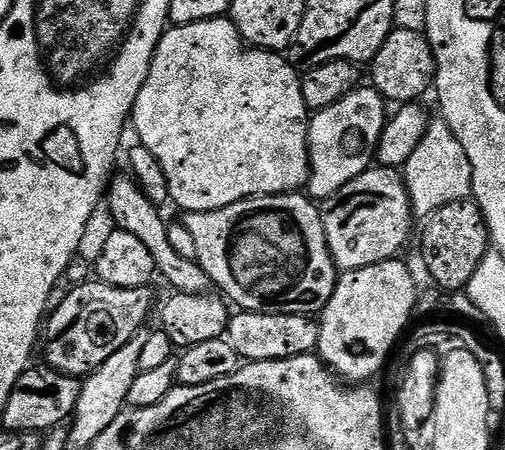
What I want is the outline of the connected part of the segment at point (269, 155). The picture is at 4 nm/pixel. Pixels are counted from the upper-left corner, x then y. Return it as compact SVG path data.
M227 16L211 17L208 21L169 28L158 43L156 58L152 60L148 78L138 95L136 105L132 108L131 128L136 128L136 133L140 136L137 137L139 144L145 145L150 151L150 155L154 155L154 159L158 159L158 163L162 163L162 171L166 171L166 183L171 204L173 206L176 204L184 213L209 213L215 209L245 201L248 197L275 197L277 193L294 193L303 190L308 184L310 110L302 99L301 74L294 68L287 56L266 49L245 47L245 45L244 38L240 36L240 32L236 30L234 23Z

